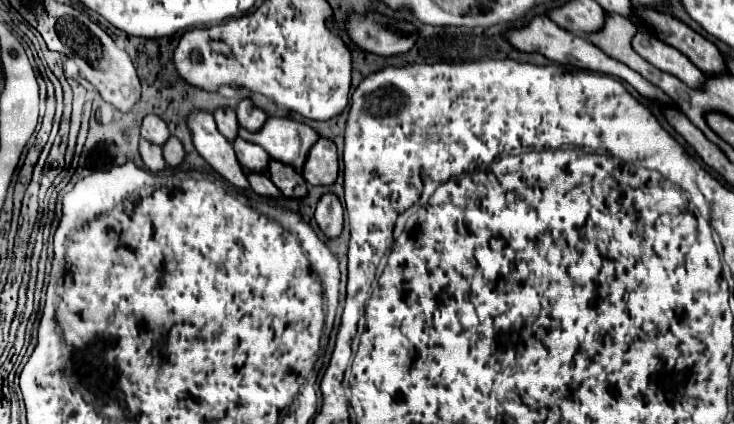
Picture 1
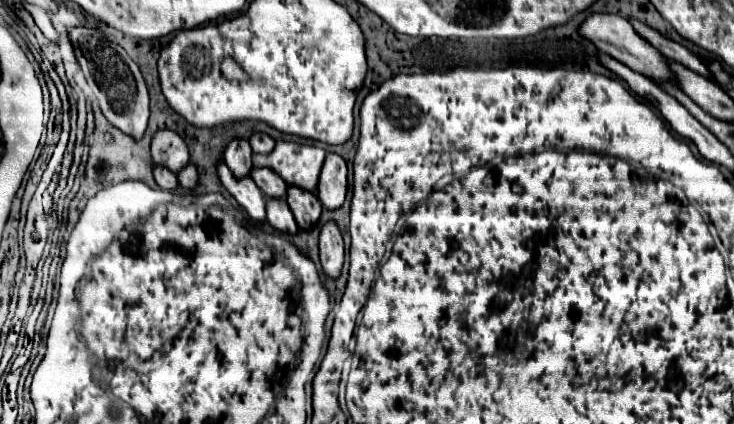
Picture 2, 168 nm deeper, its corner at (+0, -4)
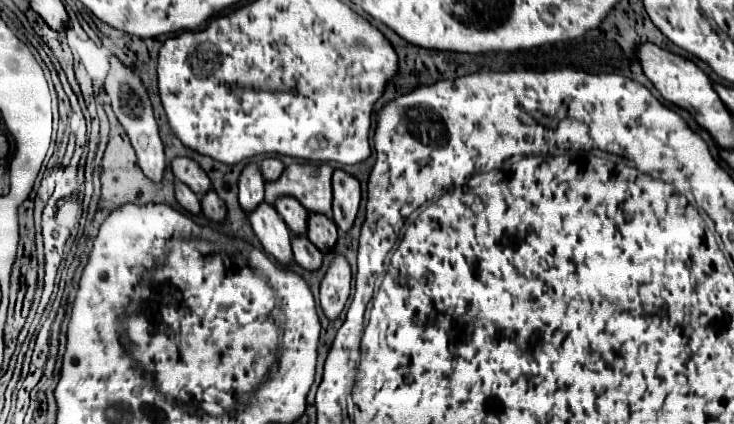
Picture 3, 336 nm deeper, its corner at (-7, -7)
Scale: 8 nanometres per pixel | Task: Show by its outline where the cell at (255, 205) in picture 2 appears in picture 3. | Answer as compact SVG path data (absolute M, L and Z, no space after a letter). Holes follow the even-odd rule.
M261 202L253 214L249 214L249 222L253 226L253 232L265 246L265 250L281 264L289 264L293 260L291 252L291 230L285 226L283 218L279 218L277 210Z

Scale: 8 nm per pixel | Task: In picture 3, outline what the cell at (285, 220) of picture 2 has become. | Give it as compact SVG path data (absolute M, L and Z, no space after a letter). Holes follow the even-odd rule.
M293 234L291 246L293 246L293 256L295 256L295 260L297 260L299 266L303 266L307 270L317 270L321 266L323 254L305 236L295 236Z

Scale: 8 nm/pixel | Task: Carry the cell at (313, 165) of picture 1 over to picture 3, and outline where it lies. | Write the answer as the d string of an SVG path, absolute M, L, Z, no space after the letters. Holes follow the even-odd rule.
M345 170L333 172L333 222L341 230L349 230L361 202L359 180Z

